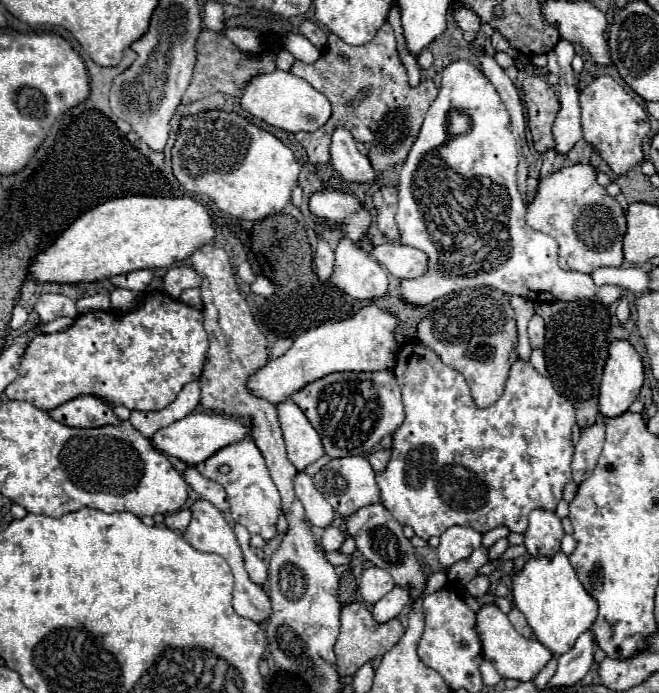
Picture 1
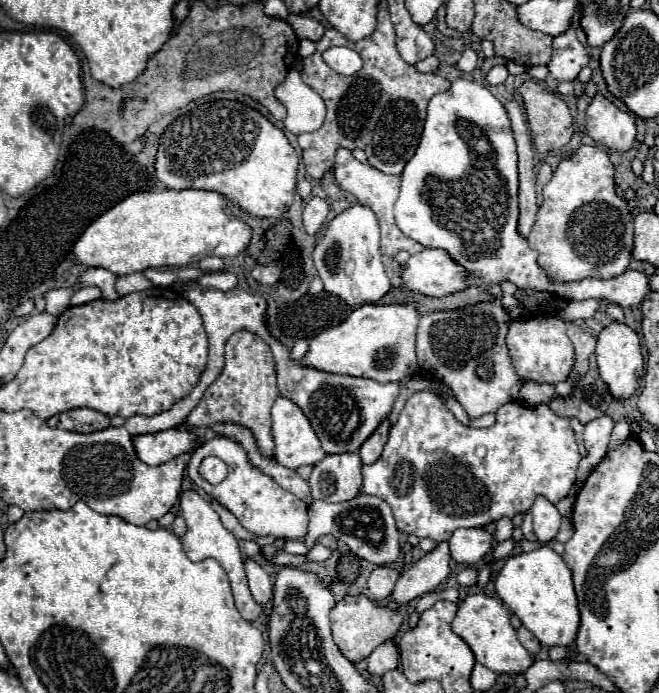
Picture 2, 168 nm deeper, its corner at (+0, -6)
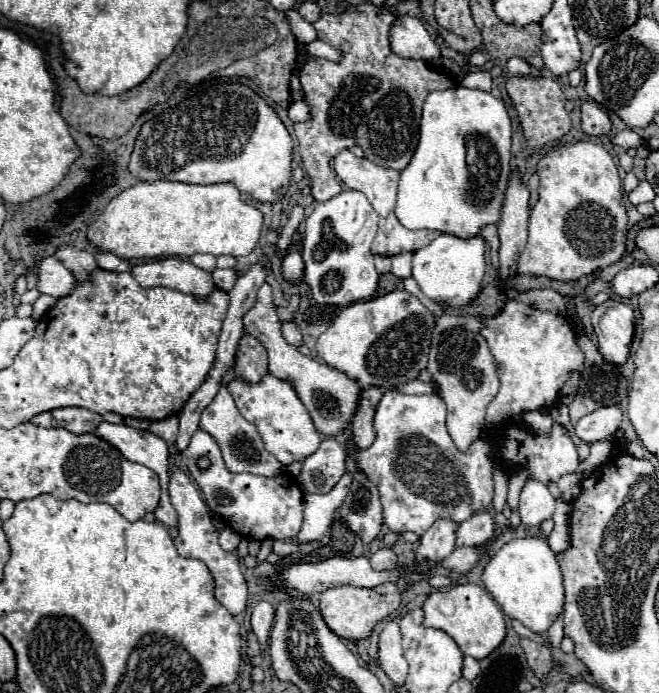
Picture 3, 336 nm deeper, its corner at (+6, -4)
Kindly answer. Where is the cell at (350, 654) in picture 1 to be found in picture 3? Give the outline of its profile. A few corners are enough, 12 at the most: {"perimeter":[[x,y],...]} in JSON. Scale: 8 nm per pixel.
{"perimeter":[[330,588],[320,594],[328,628],[350,642],[366,640],[396,612],[400,592]]}

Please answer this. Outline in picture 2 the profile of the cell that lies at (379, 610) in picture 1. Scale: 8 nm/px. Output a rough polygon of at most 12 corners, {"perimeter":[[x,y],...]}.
{"perimeter":[[438,542],[394,586],[398,606],[438,588],[450,574],[448,542]]}

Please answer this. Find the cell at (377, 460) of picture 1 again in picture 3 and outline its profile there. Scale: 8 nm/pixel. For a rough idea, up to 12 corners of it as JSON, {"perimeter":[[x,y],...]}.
{"perimeter":[[364,388],[352,420],[352,440],[370,448],[382,388]]}

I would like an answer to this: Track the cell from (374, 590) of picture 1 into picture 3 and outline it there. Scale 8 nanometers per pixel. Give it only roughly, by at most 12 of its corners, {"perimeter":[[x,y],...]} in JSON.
{"perimeter":[[392,548],[378,550],[370,564],[374,570],[392,570],[396,554]]}

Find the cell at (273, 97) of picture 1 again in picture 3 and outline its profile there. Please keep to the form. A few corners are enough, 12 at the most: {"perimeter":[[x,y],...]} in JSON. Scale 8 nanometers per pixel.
{"perimeter":[[306,98],[292,100],[288,118],[294,124],[310,120]]}

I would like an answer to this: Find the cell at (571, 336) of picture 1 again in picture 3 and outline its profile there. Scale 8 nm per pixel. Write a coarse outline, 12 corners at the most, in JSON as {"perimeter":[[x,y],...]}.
{"perimeter":[[606,360],[584,366],[568,406],[572,424],[602,406],[620,404],[628,382]]}

